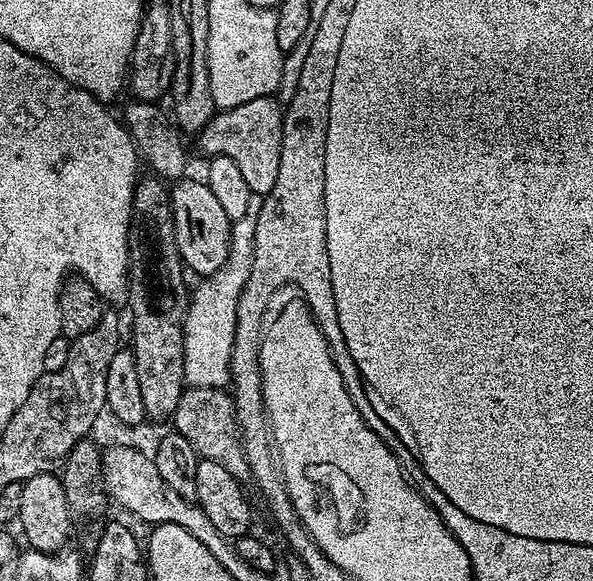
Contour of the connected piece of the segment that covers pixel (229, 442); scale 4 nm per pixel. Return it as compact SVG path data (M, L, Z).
M188 386L182 400L178 400L178 408L172 413L170 422L176 425L173 426L175 433L190 440L200 458L218 460L218 464L222 464L222 468L229 470L235 478L243 479L248 474L248 461L240 439L240 426L236 422L236 409L227 389Z

